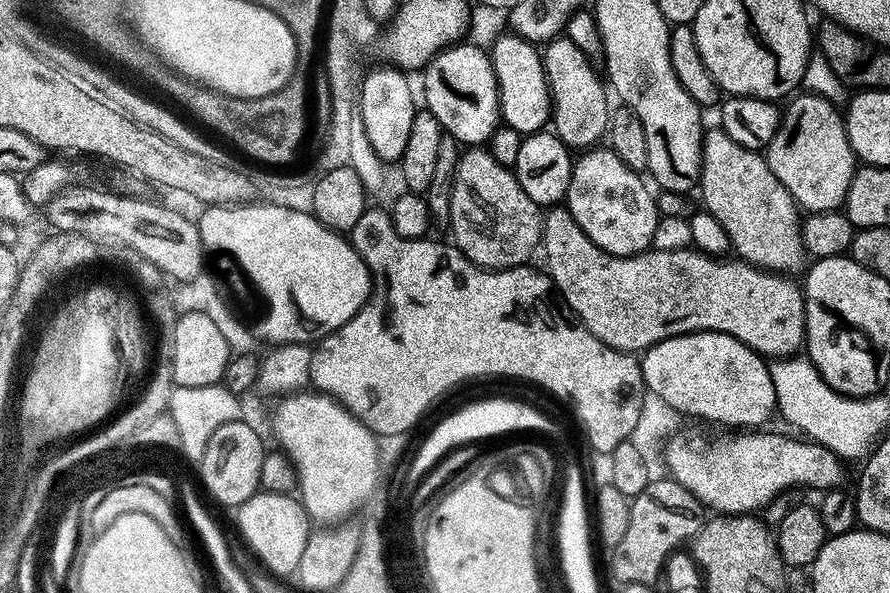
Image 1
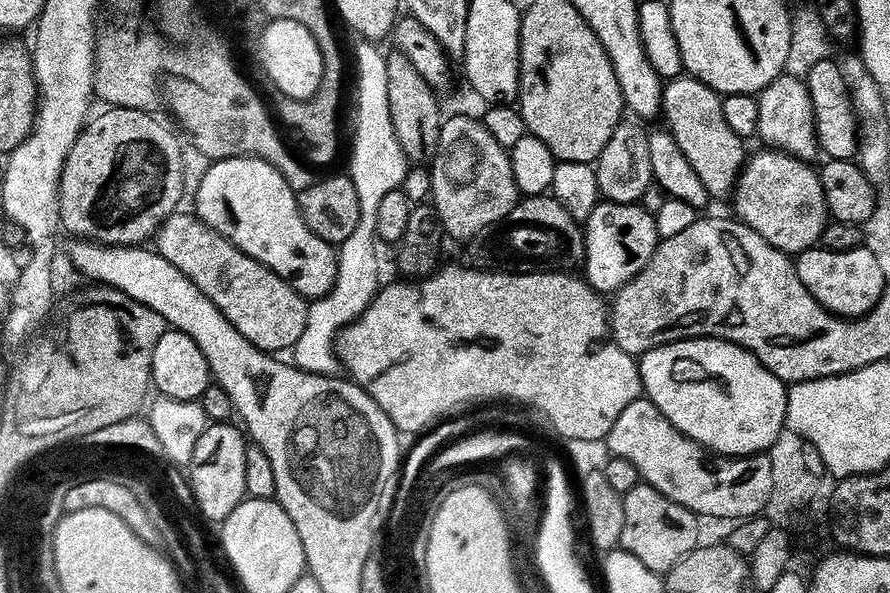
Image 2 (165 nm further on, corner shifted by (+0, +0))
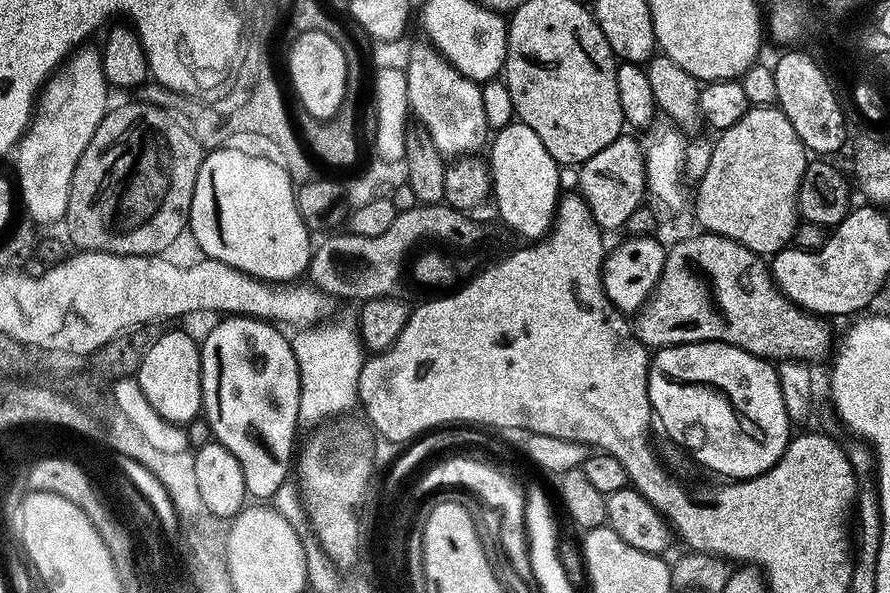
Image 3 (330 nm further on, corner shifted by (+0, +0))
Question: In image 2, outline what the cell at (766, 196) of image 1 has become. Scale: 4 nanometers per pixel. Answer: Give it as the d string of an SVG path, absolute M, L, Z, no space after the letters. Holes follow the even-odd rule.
M689 76L669 81L664 87L661 104L663 119L668 122L666 126L674 142L678 142L678 150L686 154L686 162L694 166L694 174L702 178L702 186L706 186L712 198L728 196L735 189L746 163L745 141L727 125L723 104L719 93Z

